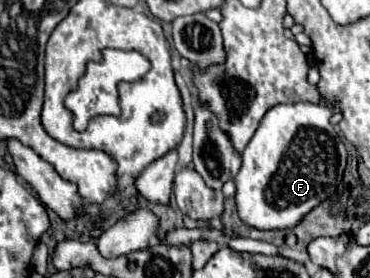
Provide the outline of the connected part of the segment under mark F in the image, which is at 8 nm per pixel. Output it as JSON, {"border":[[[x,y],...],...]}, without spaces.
{"border":[[[278,104],[266,112],[260,128],[252,136],[250,144],[242,152],[242,168],[234,178],[236,184],[236,208],[240,220],[256,230],[290,230],[298,226],[304,216],[320,202],[330,198],[342,180],[348,152],[338,138],[338,132],[330,124],[332,108],[326,104]]]}

